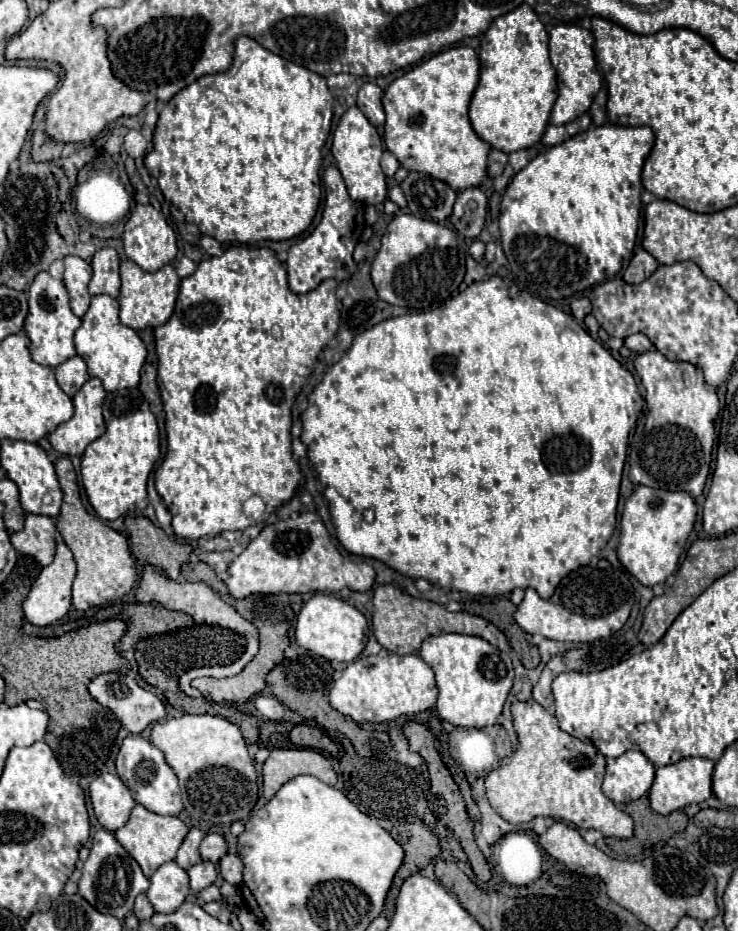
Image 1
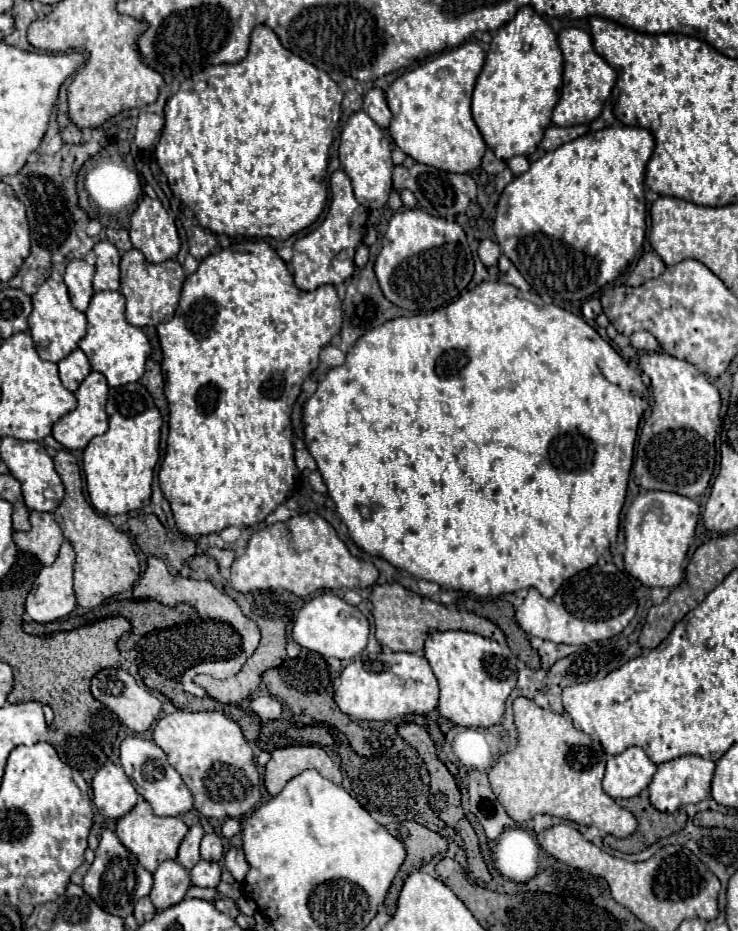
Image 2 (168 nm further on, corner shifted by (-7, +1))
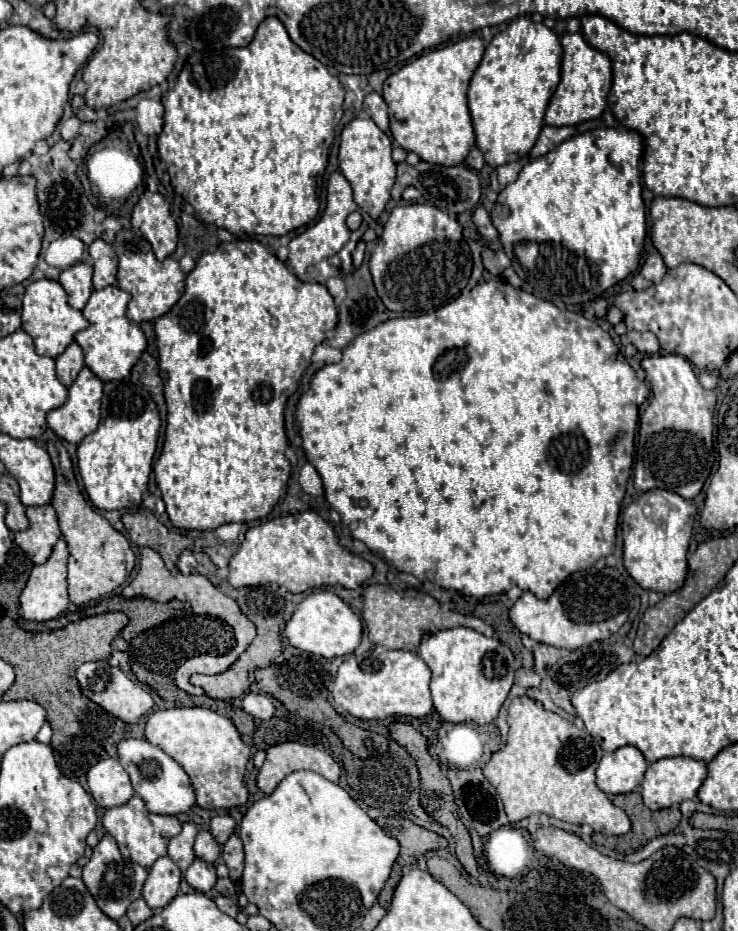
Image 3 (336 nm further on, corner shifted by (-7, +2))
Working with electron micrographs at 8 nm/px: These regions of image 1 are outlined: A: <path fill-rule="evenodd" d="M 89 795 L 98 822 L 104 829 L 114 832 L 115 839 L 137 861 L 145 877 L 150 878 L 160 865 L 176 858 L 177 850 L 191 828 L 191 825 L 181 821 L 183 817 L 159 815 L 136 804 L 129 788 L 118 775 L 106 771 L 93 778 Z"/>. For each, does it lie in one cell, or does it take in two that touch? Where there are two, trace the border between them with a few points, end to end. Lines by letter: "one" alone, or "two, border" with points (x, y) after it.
A: two, border (135, 803), (126, 821), (113, 831)

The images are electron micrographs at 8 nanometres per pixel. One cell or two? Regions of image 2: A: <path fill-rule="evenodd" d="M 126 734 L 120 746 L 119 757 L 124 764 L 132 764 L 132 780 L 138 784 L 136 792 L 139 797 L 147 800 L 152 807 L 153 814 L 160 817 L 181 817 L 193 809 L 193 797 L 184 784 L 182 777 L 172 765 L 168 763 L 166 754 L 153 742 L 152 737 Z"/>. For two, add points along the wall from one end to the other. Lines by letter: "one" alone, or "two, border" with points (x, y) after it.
A: one

